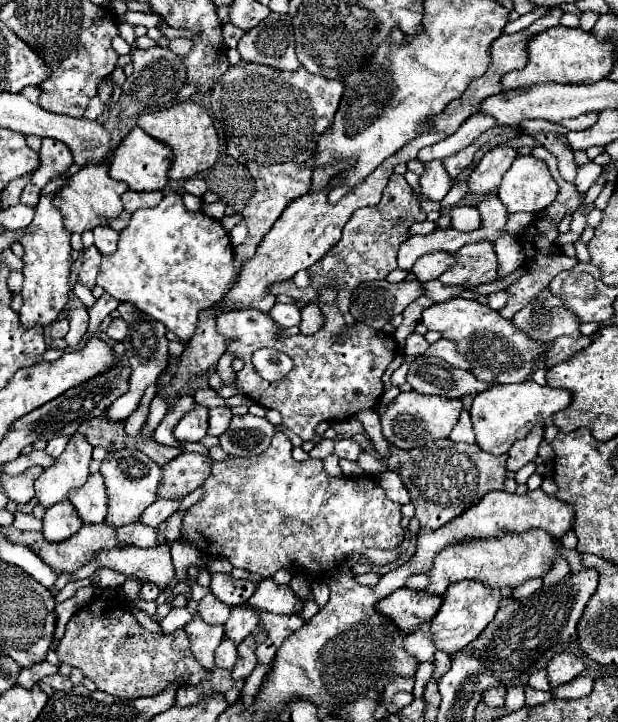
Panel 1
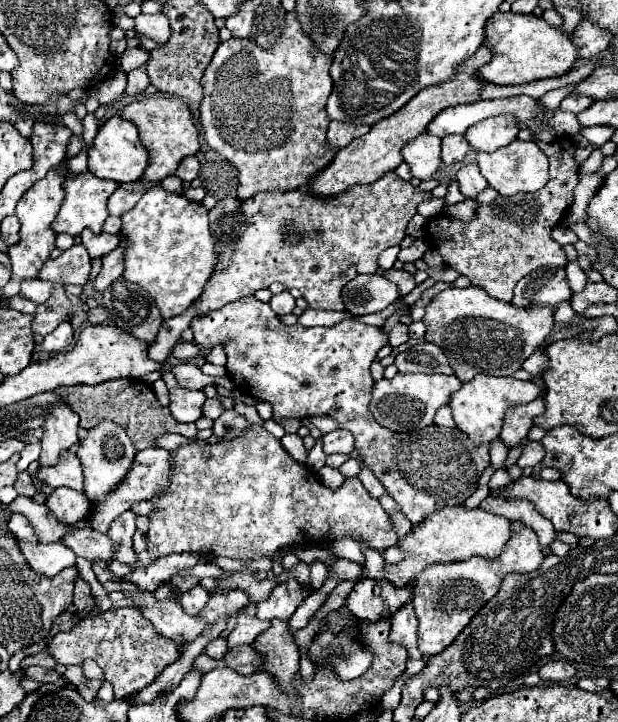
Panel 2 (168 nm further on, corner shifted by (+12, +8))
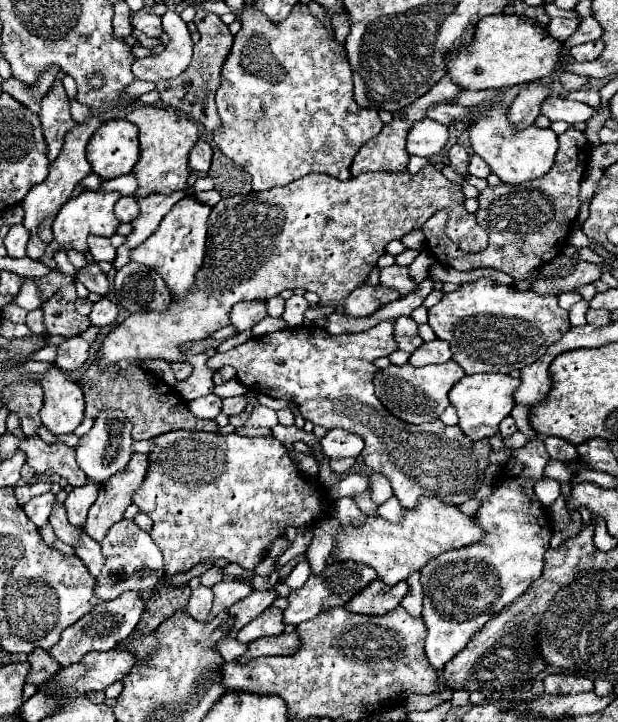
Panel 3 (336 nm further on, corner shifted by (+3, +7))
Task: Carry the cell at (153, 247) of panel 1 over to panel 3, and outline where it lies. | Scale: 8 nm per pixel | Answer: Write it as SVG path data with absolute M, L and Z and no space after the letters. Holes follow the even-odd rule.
M185 196L165 214L159 228L141 246L133 248L129 254L133 262L145 264L145 266L157 270L175 298L189 292L189 288L195 282L195 272L203 264L209 212L211 212L211 208L207 204L197 202L193 196Z

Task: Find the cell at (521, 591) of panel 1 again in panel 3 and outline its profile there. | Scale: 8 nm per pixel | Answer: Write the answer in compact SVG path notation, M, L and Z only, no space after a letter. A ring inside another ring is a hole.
M543 436L513 450L511 456L513 460L507 464L513 466L501 468L497 478L501 482L495 482L493 494L481 502L475 514L475 522L485 530L485 538L475 546L439 554L421 570L423 620L427 626L425 654L437 670L443 670L445 662L463 650L469 638L493 614L521 596L541 576L543 554L549 550L553 534L547 508L533 492L535 482L545 478L543 470L549 462Z

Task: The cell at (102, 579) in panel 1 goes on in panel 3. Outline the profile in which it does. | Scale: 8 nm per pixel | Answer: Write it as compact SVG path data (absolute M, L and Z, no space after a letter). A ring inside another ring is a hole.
M221 580L219 584L213 586L215 592L215 602L213 602L213 610L209 614L209 618L217 616L219 612L227 610L231 604L243 600L245 596L249 596L253 592L249 582L235 582L235 580Z

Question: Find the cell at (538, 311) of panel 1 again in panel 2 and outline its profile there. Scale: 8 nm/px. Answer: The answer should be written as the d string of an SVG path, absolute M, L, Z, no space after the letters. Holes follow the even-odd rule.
M544 267L526 275L514 291L512 305L520 309L530 309L534 303L548 305L554 311L562 301L570 299L570 287L562 267Z

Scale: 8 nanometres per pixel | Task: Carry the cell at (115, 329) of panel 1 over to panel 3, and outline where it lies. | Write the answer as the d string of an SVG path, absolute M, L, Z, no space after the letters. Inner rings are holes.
M101 298L99 302L93 304L93 310L91 310L89 318L91 318L91 322L93 322L95 326L109 326L109 324L115 322L117 314L119 314L117 306L115 306L111 300Z

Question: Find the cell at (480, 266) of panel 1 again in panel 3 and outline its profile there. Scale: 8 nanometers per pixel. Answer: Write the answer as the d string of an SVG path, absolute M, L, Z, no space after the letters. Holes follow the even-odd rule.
M567 128L563 134L559 134L559 150L555 156L555 164L549 170L549 176L537 178L533 182L523 182L521 186L509 186L509 184L487 186L479 194L477 222L481 228L489 228L489 246L485 252L469 254L463 252L457 244L453 244L445 234L445 224L449 214L443 210L423 224L423 234L429 252L441 264L451 266L455 270L495 268L511 274L515 278L517 288L521 290L529 288L527 282L529 272L553 260L567 244L567 236L581 206L577 194L579 194L579 184L587 170L587 154L589 154L589 142L585 134L577 128ZM533 190L541 194L529 194Z

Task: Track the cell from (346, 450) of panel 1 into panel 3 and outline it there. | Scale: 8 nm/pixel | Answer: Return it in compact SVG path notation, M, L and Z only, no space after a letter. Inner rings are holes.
M329 430L321 438L321 452L327 458L357 458L363 450L363 440L347 430Z

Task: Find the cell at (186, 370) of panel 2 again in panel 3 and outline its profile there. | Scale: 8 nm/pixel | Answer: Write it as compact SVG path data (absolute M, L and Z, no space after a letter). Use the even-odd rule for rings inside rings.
M173 362L171 364L171 370L173 370L173 374L175 374L177 380L185 380L193 372L193 368L191 368L189 362Z

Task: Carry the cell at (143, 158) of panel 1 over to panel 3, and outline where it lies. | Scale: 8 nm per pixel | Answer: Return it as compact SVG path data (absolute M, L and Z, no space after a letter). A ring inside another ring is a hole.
M107 120L89 140L87 160L103 180L129 174L139 158L137 126L129 120Z

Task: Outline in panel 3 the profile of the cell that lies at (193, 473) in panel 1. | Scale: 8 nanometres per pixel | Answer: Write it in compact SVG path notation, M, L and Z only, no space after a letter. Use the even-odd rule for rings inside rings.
M133 454L125 470L119 470L109 482L105 482L105 486L99 486L99 498L91 506L83 526L95 542L101 542L107 530L123 520L123 512L131 504L131 494L141 486L147 466L147 454Z

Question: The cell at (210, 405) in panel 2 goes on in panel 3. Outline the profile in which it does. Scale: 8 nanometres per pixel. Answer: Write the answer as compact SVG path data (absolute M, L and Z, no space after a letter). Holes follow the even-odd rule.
M235 396L235 398L225 398L223 400L223 412L227 416L233 416L233 414L243 412L245 406L247 406L247 398L245 396Z

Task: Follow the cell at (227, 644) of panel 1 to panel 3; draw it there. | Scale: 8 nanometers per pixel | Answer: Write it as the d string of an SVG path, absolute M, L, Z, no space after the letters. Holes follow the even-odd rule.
M221 638L217 642L217 650L221 652L221 656L231 662L231 660L237 660L239 656L243 656L243 652L247 650L249 644L243 644L243 642L237 642L235 638Z

